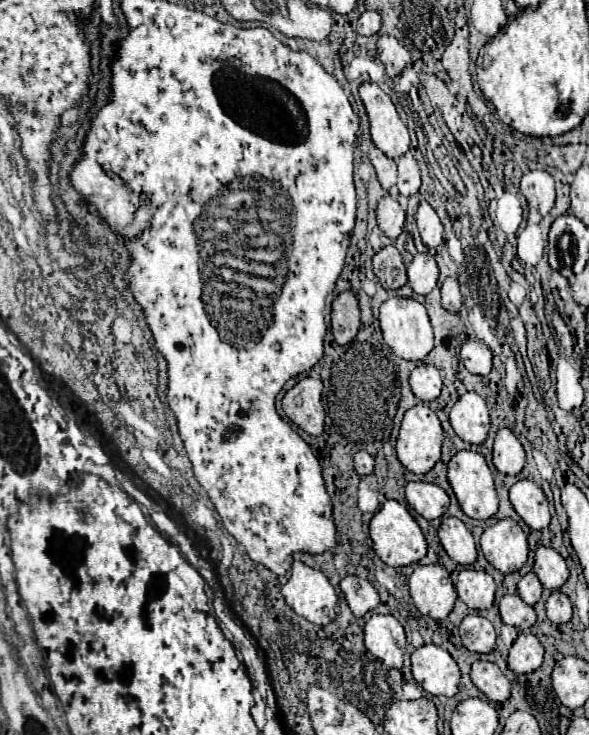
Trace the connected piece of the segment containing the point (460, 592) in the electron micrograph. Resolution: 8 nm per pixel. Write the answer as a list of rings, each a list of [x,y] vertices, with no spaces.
[[[465,568],[459,572],[457,584],[455,584],[457,596],[473,610],[485,610],[493,604],[495,594],[495,582],[485,570],[473,570]]]

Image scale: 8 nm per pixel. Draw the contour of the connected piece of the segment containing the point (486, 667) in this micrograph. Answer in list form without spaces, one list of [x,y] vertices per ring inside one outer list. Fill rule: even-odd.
[[[483,660],[473,662],[471,682],[491,702],[505,702],[511,694],[511,682],[503,676],[503,672],[495,662],[483,662]]]

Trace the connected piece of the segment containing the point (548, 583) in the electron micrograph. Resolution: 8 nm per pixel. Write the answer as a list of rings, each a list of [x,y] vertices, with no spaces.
[[[539,546],[535,552],[533,572],[537,574],[539,582],[547,590],[561,588],[569,578],[569,568],[567,568],[565,560],[561,558],[561,554],[555,552],[553,548],[545,548],[545,546]]]

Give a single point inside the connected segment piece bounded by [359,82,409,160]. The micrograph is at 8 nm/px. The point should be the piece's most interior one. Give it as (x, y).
(388, 133)

